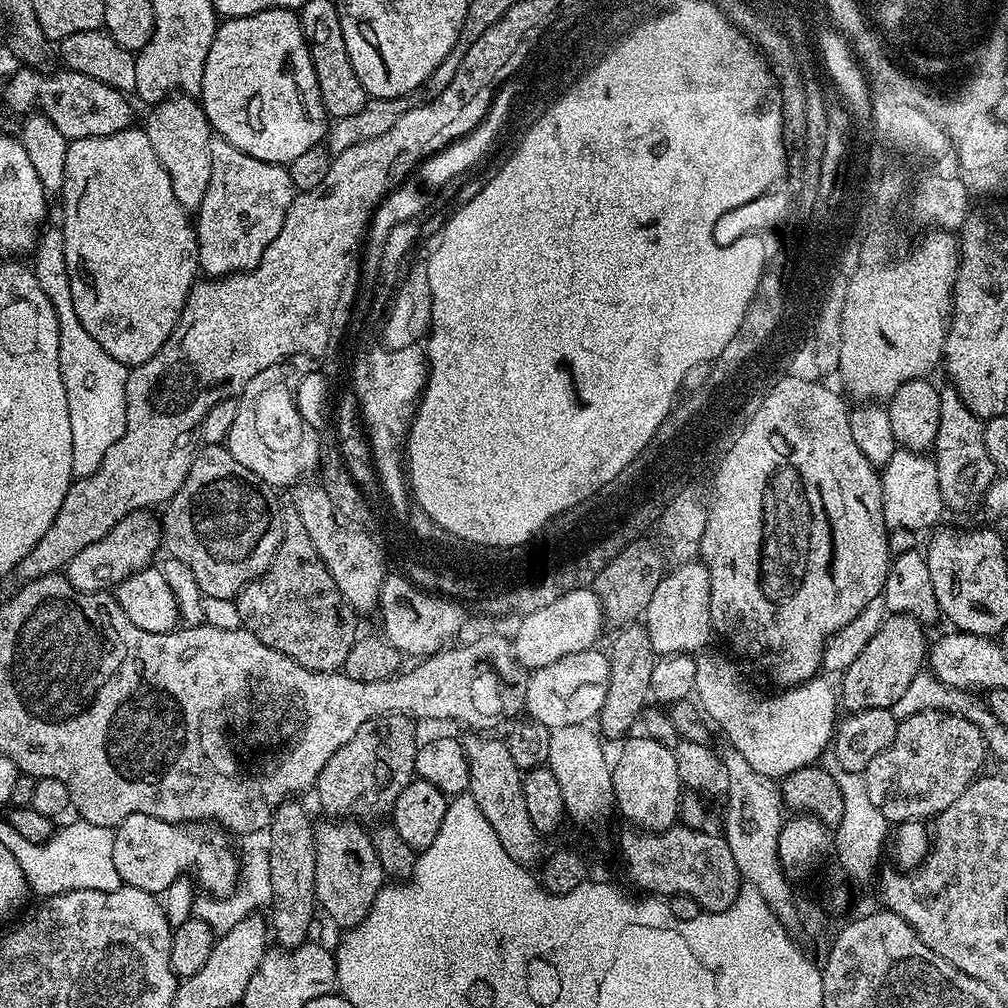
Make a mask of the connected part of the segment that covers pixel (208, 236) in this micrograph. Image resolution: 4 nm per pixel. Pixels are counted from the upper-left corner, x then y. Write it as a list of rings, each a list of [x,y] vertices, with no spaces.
[[[215,134],[209,135],[208,149],[210,150],[210,186],[206,186],[206,196],[202,198],[202,206],[194,216],[199,271],[208,278],[230,276],[234,272],[249,272],[258,266],[262,254],[266,254],[266,246],[270,246],[270,242],[278,238],[278,230],[282,230],[286,210],[294,195],[290,174],[285,165],[250,158],[250,154],[230,146],[230,142]]]

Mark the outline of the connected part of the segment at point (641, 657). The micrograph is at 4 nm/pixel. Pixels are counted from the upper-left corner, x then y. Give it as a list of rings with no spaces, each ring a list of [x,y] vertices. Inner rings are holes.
[[[627,623],[617,632],[620,633],[617,634],[616,641],[612,644],[612,652],[610,651],[608,661],[606,698],[598,717],[598,723],[600,723],[598,732],[605,741],[620,739],[623,741],[633,731],[631,730],[632,723],[635,720],[637,723],[641,719],[650,700],[650,674],[658,659],[657,653],[652,651],[650,634],[644,629],[643,623]]]

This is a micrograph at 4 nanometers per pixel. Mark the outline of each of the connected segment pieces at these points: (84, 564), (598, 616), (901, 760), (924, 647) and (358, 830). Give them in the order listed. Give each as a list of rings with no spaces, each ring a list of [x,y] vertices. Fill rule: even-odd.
[[[148,510],[130,514],[125,520],[118,522],[118,526],[110,530],[110,534],[83,548],[66,565],[70,586],[74,586],[80,592],[104,590],[109,586],[120,584],[127,576],[133,576],[134,573],[149,567],[153,563],[152,555],[160,548],[160,540],[162,544],[162,524],[157,517],[155,520],[152,514]]]
[[[577,592],[560,600],[560,603],[546,608],[540,615],[526,619],[518,626],[518,638],[514,641],[516,661],[525,670],[535,670],[542,666],[550,666],[550,662],[558,662],[566,654],[587,652],[593,647],[596,635],[600,632],[600,622],[605,619],[600,599],[595,592]]]
[[[924,712],[897,723],[894,742],[870,761],[862,775],[874,806],[898,825],[905,820],[925,821],[946,811],[981,775],[984,758],[984,736],[974,722],[954,713]]]
[[[885,616],[878,634],[870,638],[862,654],[858,654],[858,658],[854,658],[854,662],[850,662],[850,666],[839,677],[838,700],[843,711],[851,714],[871,708],[891,708],[909,688],[914,676],[925,667],[930,640],[924,637],[924,632],[925,625],[912,616]]]
[[[328,818],[323,822],[325,824],[317,823],[314,828],[316,902],[329,921],[347,930],[366,918],[374,898],[386,883],[386,877],[376,857],[371,835],[366,830],[364,832],[361,823],[351,818]]]

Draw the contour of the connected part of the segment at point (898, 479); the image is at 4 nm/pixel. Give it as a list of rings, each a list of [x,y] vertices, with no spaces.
[[[897,450],[894,458],[890,458],[890,462],[882,469],[880,485],[884,521],[890,530],[894,528],[932,530],[941,523],[940,515],[946,512],[946,505],[942,498],[942,490],[938,486],[936,461],[931,455]]]

